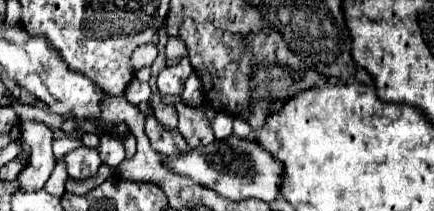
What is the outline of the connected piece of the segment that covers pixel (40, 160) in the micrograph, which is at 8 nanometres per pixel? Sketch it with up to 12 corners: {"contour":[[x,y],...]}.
{"contour":[[22,120],[30,164],[18,176],[26,192],[44,188],[56,166],[52,130]]}

